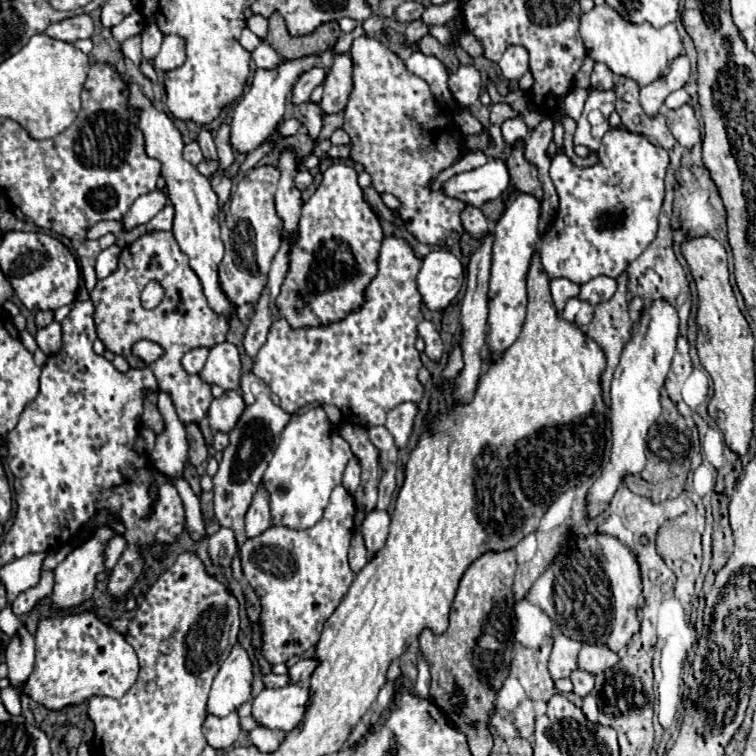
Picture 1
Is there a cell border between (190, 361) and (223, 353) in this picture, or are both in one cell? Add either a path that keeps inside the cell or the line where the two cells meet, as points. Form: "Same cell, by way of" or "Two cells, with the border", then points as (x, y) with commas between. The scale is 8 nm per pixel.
Two cells, with the border (199, 375), (201, 373), (201, 370), (203, 369), (203, 366), (205, 365), (205, 362), (207, 361), (209, 349)

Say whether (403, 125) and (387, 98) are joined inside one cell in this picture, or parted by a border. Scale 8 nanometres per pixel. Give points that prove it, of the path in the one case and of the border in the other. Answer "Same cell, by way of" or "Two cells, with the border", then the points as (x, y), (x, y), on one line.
Same cell, by way of (398, 112)

